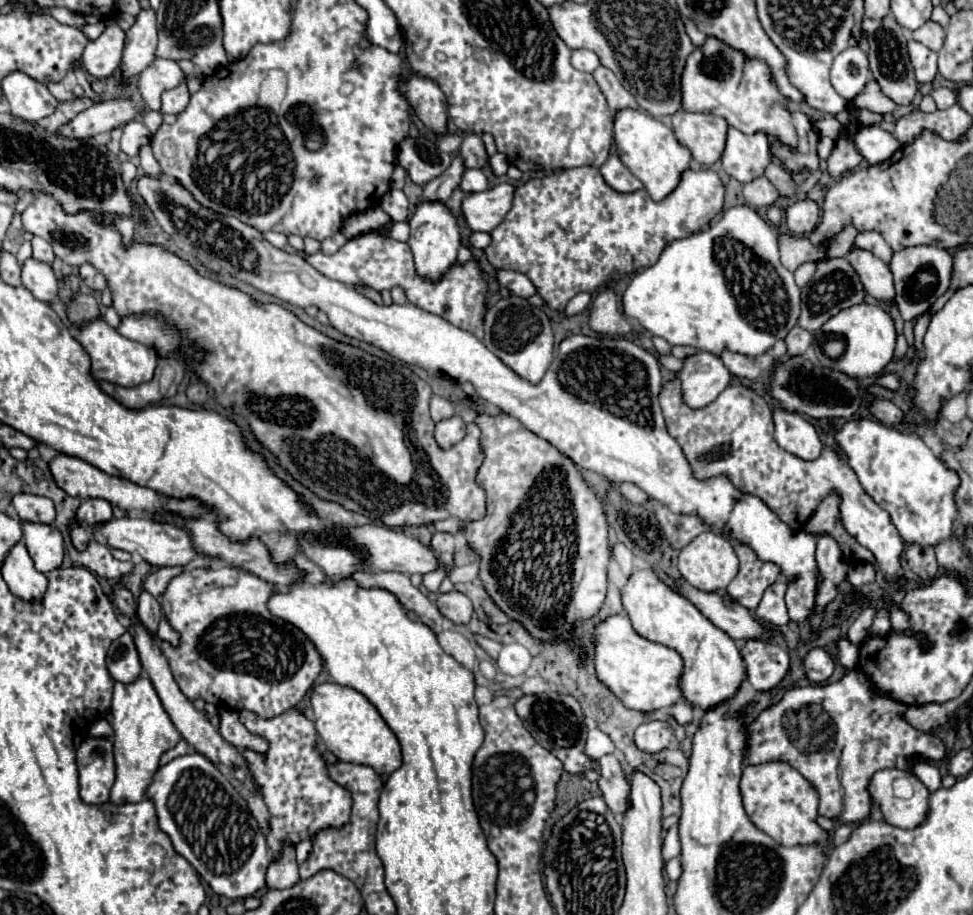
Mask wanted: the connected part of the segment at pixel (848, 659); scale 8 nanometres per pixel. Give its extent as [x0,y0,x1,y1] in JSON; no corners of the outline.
[838,638,858,670]

